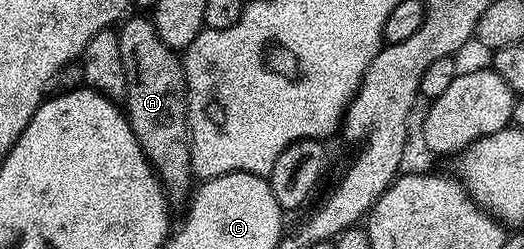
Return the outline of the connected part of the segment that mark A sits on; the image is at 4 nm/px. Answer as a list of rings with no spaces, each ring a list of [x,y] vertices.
[[[150,16],[130,17],[117,29],[127,76],[127,122],[133,127],[133,135],[137,135],[137,143],[141,143],[141,151],[151,160],[164,193],[172,202],[179,201],[193,189],[191,128],[187,125],[187,81],[183,78],[183,63],[180,54],[159,38]]]

